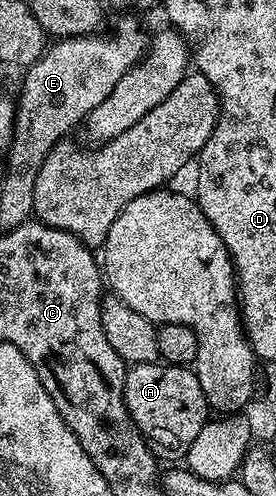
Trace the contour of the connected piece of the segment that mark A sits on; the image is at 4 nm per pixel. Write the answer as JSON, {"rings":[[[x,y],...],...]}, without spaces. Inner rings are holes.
{"rings":[[[164,361],[135,363],[126,370],[125,404],[145,444],[162,460],[185,457],[211,411],[196,370]]]}

